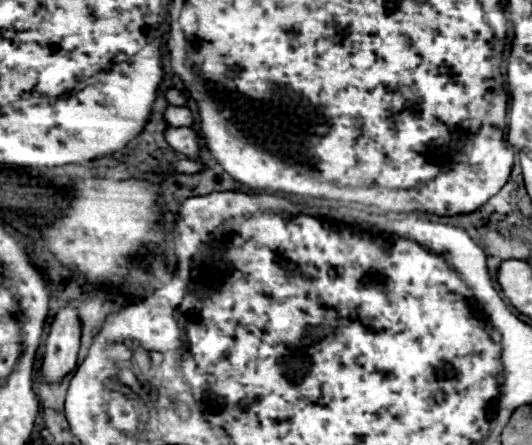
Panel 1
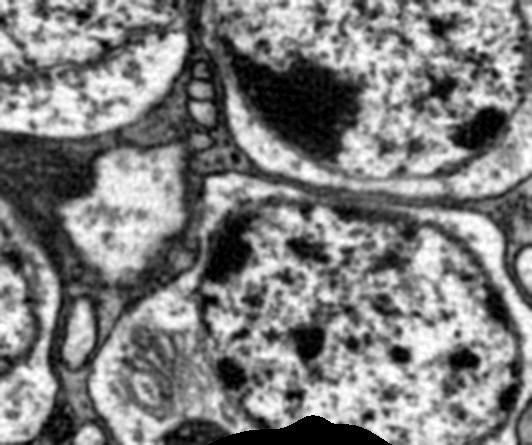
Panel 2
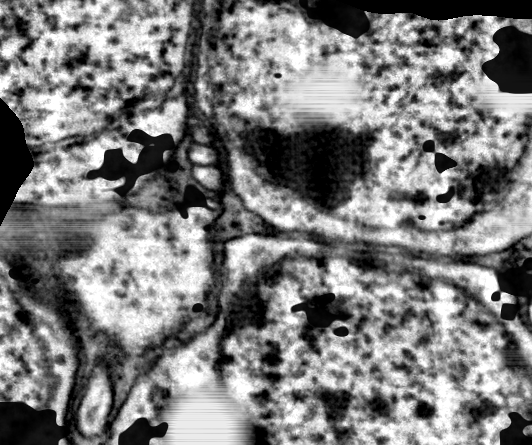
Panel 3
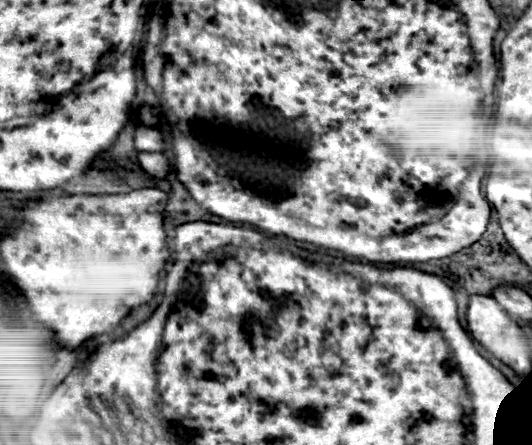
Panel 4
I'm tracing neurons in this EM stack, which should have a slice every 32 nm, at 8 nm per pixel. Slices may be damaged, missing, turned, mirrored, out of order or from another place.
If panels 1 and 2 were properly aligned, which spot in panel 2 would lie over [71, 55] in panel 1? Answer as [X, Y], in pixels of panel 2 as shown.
[101, 24]

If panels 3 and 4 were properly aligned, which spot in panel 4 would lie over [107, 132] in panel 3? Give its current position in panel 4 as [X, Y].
[52, 116]

